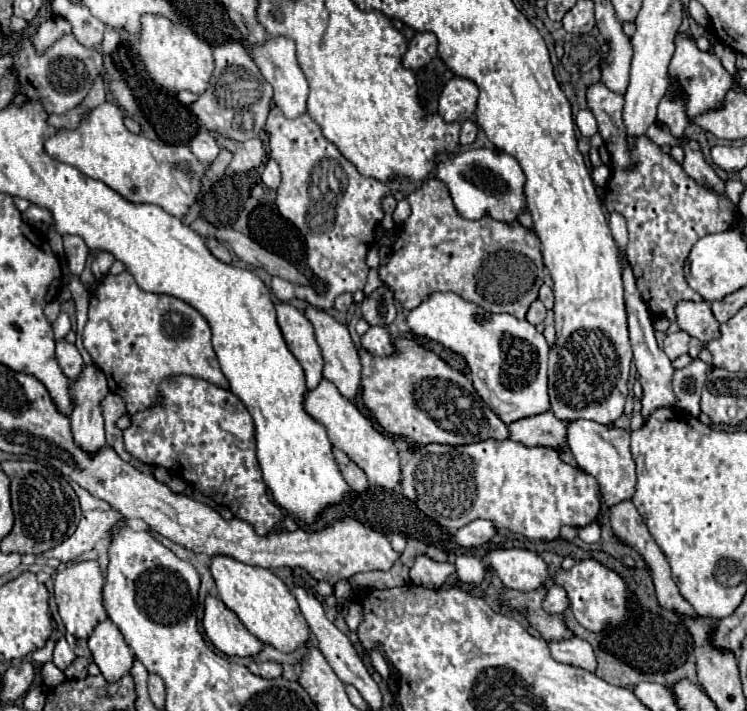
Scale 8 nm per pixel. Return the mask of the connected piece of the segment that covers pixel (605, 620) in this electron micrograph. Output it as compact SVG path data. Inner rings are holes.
M580 560L574 568L556 572L554 580L556 580L558 586L562 586L568 592L574 618L584 628L588 628L592 632L600 632L606 626L616 626L616 624L626 622L626 618L628 618L626 600L630 598L630 592L626 590L624 580L616 572L604 568L600 562L596 562L596 560Z

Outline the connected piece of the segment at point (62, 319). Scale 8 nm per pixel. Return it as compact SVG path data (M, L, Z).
M60 312L60 316L56 318L56 322L54 322L52 326L54 326L54 336L56 336L56 340L64 340L64 336L66 336L66 334L70 332L70 328L72 328L70 318L68 318L66 312Z

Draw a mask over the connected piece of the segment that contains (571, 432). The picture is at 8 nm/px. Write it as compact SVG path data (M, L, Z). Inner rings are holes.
M578 418L574 422L566 422L566 442L568 448L576 460L576 464L588 472L594 474L594 478L600 484L602 500L606 506L614 506L620 500L630 500L636 490L636 466L630 456L630 432L622 428L608 428L592 420Z

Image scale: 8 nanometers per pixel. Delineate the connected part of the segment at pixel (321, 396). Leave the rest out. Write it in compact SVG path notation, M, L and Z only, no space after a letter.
M322 378L322 382L314 390L308 390L304 396L304 410L326 428L330 442L366 472L370 484L384 488L394 488L396 484L400 484L400 460L392 438L380 434L350 400L342 398L332 382Z

